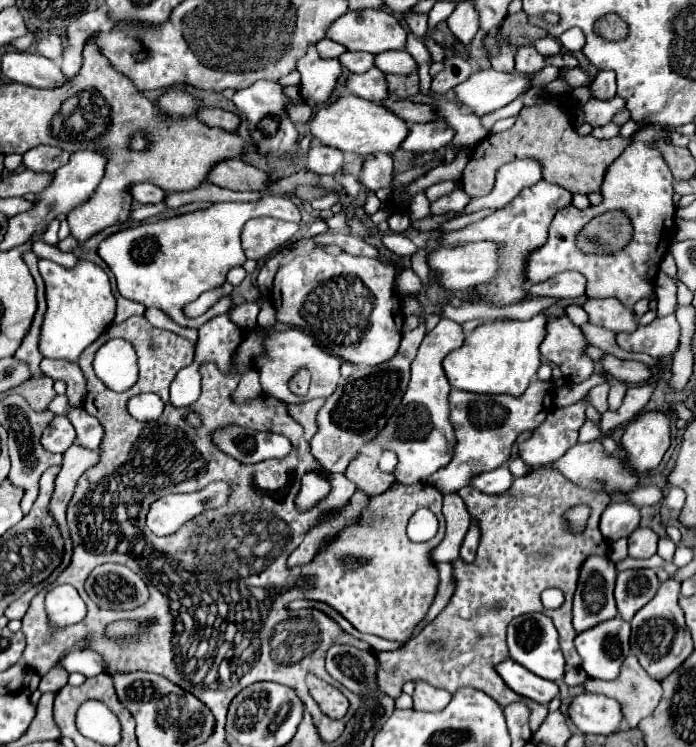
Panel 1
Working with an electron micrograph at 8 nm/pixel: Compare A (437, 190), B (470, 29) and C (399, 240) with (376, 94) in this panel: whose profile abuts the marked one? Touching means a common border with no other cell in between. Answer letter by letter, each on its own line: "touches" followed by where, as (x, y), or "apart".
A: apart
B: apart
C: apart

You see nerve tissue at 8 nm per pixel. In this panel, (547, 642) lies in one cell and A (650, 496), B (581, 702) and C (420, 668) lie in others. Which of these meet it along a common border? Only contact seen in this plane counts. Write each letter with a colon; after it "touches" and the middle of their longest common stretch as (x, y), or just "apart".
A: apart
B: apart
C: touches (530, 612)

